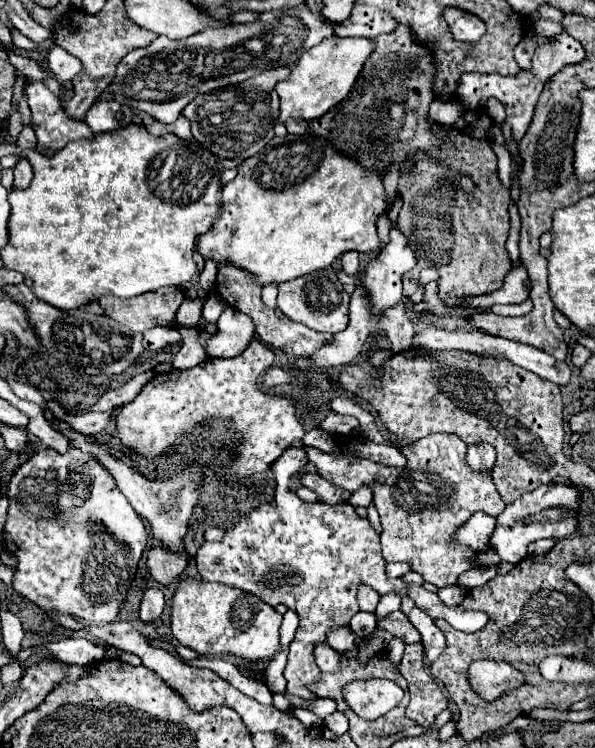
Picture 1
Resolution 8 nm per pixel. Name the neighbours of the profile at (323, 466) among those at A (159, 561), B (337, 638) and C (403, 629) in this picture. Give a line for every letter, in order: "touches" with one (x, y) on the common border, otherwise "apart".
A: apart
B: apart
C: apart

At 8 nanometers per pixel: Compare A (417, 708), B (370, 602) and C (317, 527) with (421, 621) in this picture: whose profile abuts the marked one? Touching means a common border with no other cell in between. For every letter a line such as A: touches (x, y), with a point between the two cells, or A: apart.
A: touches (423, 653)
B: apart
C: touches (425, 612)

